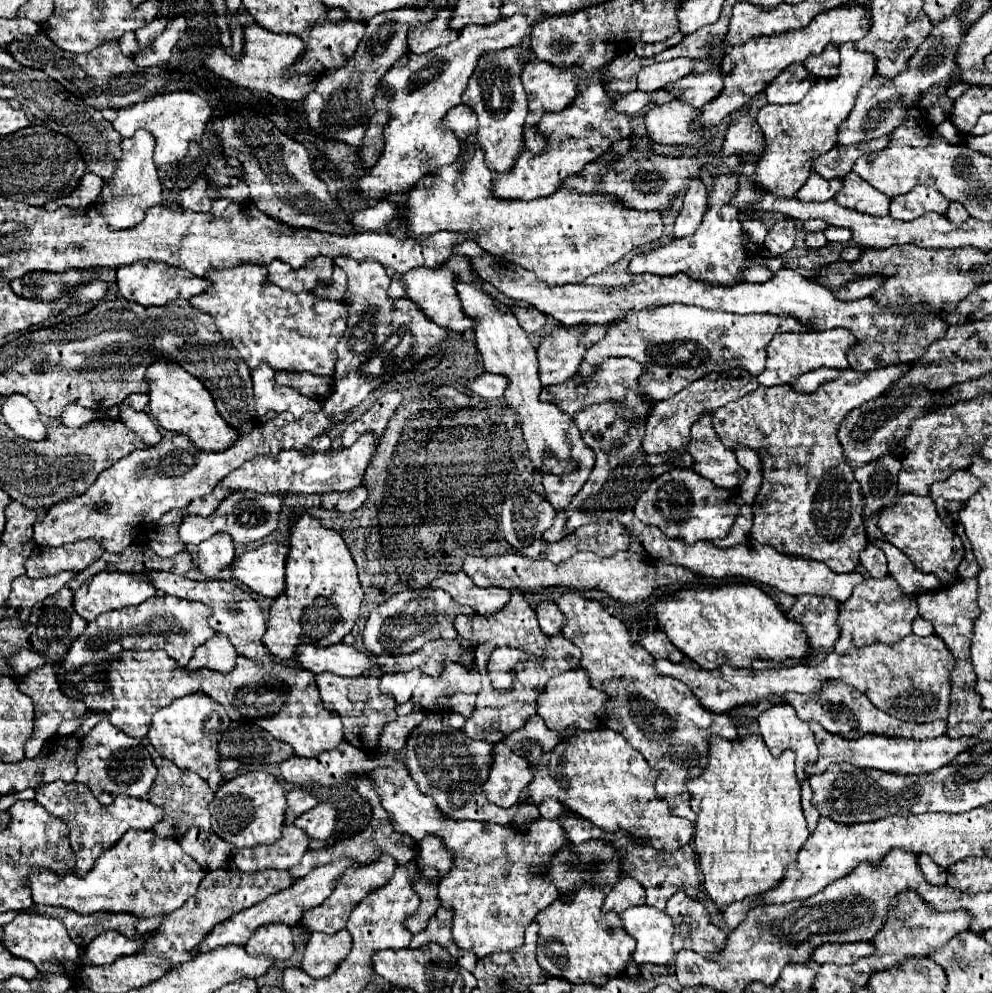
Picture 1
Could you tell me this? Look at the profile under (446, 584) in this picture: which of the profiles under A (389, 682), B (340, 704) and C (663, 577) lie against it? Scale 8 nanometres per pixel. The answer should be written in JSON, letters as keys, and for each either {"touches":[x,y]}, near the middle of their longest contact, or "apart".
{"A":"apart","B":"apart","C":{"touches":[484,587]}}

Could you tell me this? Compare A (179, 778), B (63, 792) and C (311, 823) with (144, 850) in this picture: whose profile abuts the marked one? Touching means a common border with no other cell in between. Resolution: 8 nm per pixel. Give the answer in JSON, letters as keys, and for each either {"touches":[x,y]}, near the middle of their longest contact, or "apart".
{"A":{"touches":[163,835]},"B":{"touches":[108,849]},"C":"apart"}

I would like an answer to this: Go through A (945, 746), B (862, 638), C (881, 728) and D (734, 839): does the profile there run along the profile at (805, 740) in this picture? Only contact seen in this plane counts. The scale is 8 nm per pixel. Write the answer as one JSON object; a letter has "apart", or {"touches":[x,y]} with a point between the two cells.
{"A":{"touches":[816,747]},"B":"apart","C":{"touches":[795,712]},"D":{"touches":[780,754]}}

